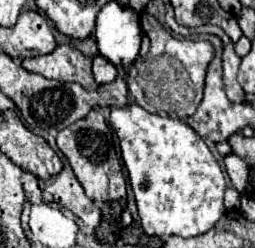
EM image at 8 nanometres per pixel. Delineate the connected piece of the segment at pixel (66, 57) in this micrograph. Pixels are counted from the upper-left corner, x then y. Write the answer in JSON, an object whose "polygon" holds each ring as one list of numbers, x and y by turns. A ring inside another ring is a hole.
{"polygon":[[68,44,56,46,56,50,50,54,22,60,22,68,34,74,42,74,44,78,52,78,52,80,78,82,88,90,98,88,92,76,92,60,82,56,78,50,74,50]]}

